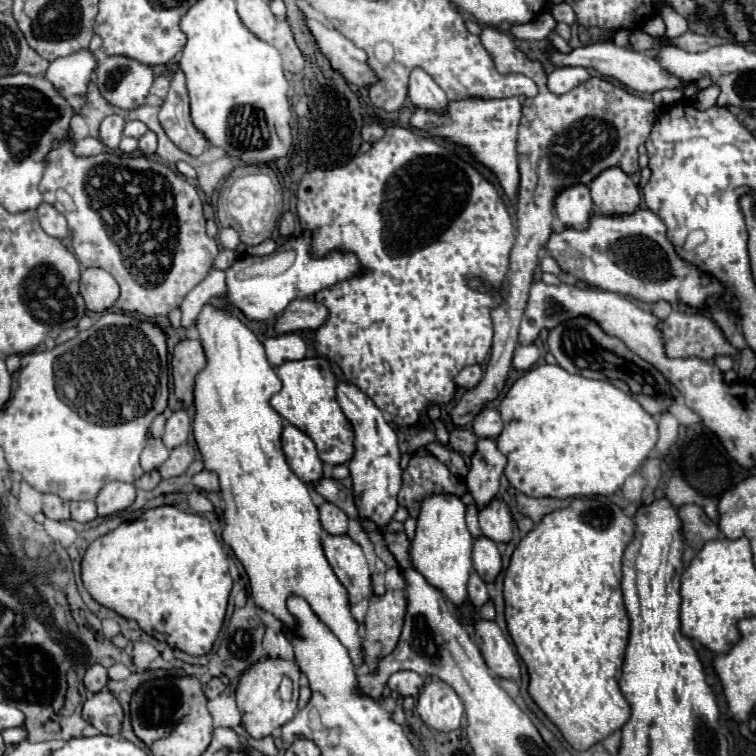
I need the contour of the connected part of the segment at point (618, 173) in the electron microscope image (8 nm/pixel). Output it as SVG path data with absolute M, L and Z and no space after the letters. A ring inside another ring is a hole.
M620 168L604 170L590 184L590 192L594 206L602 216L624 216L636 212L640 206L638 186Z

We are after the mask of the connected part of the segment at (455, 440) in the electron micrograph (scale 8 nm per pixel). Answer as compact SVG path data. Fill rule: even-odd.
M456 428L456 430L450 432L450 448L456 450L458 454L472 456L474 448L476 448L476 440L478 438L466 428Z

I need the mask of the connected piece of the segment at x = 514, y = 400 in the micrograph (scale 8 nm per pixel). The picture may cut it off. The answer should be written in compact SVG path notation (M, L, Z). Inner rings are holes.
M542 364L542 366L534 366L532 370L528 370L524 376L520 376L514 386L508 390L506 398L502 400L500 404L500 414L502 414L502 420L504 420L504 430L502 434L496 438L498 442L498 448L500 452L508 458L508 464L506 464L506 478L508 482L522 494L526 496L532 496L532 498L542 498L542 496L552 496L552 498L576 498L576 496L610 496L614 494L616 490L622 488L624 480L638 472L642 468L642 462L652 454L654 446L656 446L656 440L658 440L658 424L656 420L626 392L622 392L620 388L616 388L614 384L610 382L604 382L604 380L590 380L590 378L584 378L584 376L578 376L578 374L570 374L566 372L564 368L560 368L558 364L556 366L550 366L550 364Z

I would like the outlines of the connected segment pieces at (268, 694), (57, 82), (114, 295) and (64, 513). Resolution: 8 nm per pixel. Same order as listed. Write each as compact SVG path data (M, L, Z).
M264 658L254 668L244 672L240 676L238 688L236 688L236 704L242 714L242 726L252 738L264 738L270 736L276 728L286 724L294 718L298 710L298 678L300 668L296 662L282 660L282 658Z
M82 50L50 62L46 78L56 86L56 90L64 98L70 98L76 94L86 94L94 70L96 70L94 54L90 50Z
M86 268L80 278L80 294L86 302L86 308L92 312L104 312L114 306L118 300L118 284L102 268Z
M44 494L44 514L46 518L52 518L52 520L68 520L70 518L68 502L64 502L56 494Z

